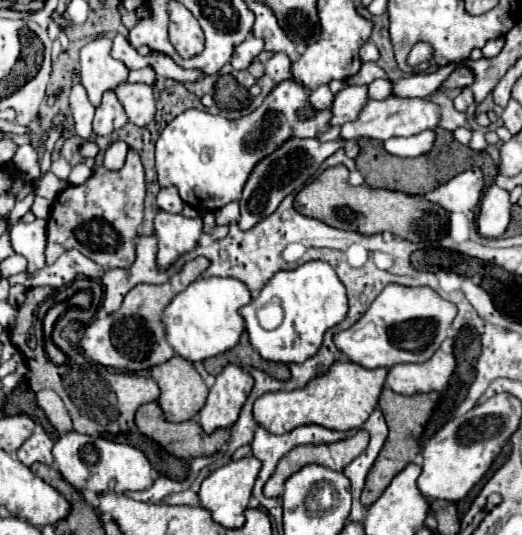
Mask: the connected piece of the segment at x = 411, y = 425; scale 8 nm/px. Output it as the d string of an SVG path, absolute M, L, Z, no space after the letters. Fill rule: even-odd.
M386 389L382 391L380 395L380 411L384 413L386 417L386 423L388 423L388 429L390 429L390 435L386 439L386 445L384 449L380 451L372 471L368 473L366 477L366 487L362 491L362 505L364 507L370 507L380 495L382 495L382 489L386 489L386 485L408 465L414 461L414 457L420 453L420 437L424 433L424 427L434 411L438 403L438 393L432 391L432 393L420 393L420 395L412 395L412 397L406 397L406 395L400 395L400 393L394 393L392 389Z

